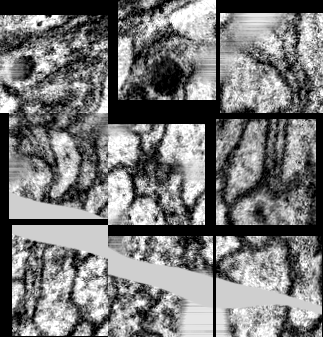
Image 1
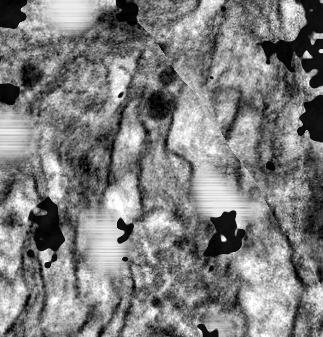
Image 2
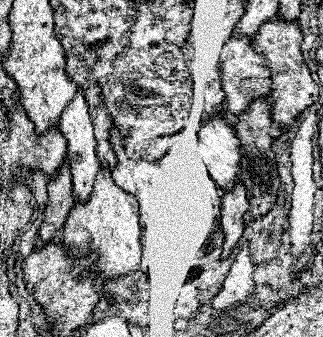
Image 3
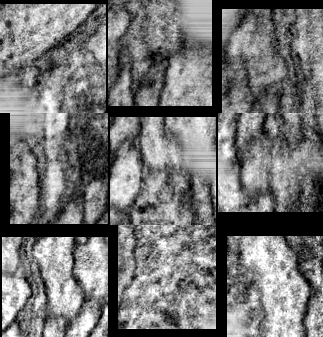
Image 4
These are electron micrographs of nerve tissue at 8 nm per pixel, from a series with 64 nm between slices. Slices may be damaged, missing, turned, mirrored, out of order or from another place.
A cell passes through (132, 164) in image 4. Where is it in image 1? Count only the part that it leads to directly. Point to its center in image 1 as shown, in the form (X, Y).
(118, 187)

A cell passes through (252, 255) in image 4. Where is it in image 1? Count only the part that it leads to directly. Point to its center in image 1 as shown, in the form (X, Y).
(259, 280)

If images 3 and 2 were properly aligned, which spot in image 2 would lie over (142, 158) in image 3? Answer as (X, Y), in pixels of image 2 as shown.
(161, 188)

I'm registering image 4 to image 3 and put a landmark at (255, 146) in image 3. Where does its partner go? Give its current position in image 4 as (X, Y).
(96, 189)

